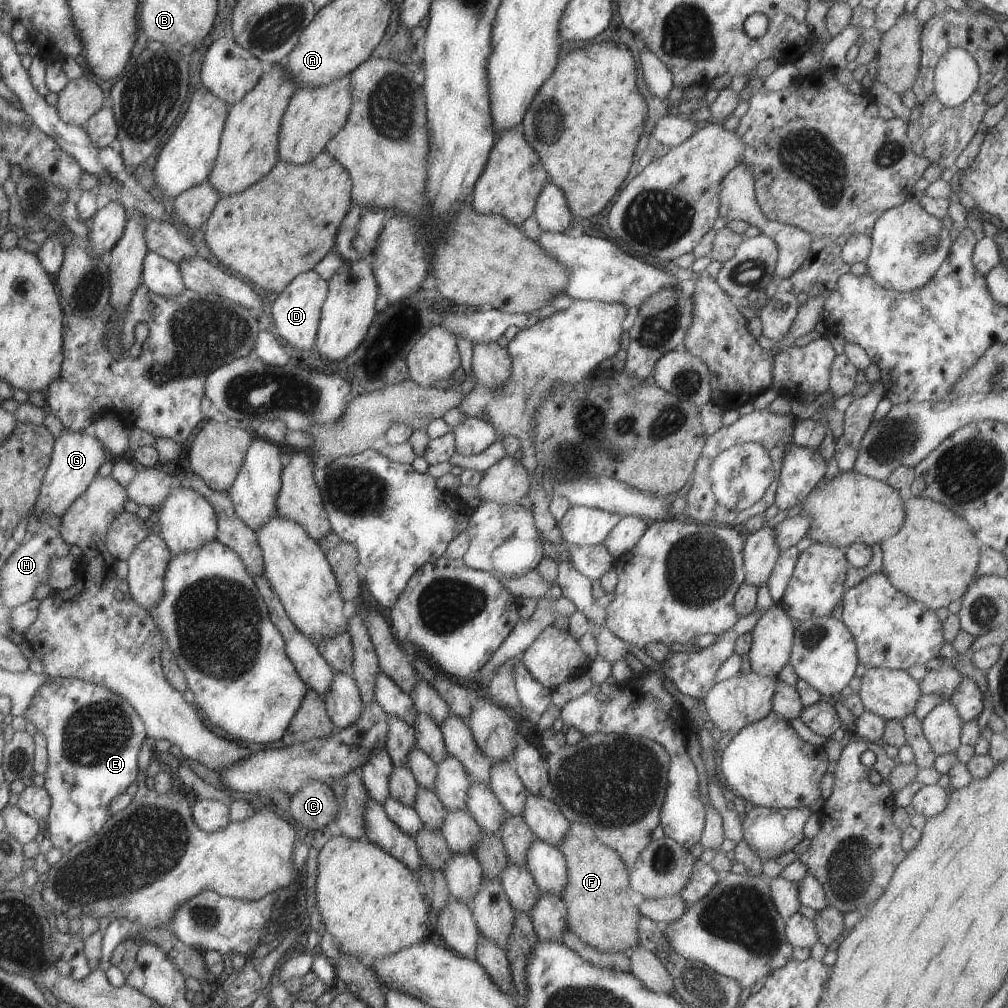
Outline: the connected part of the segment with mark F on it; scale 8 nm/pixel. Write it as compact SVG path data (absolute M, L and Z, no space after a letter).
M570 823L569 829L556 848L563 854L566 863L566 886L560 898L566 911L566 928L584 944L599 951L623 951L637 945L637 924L640 913L630 898L628 872L615 850L597 841L593 830L580 823Z

